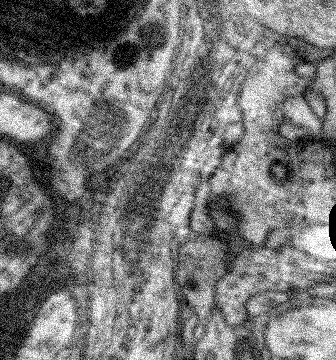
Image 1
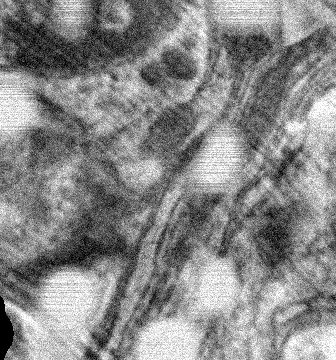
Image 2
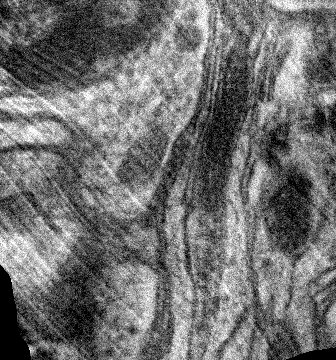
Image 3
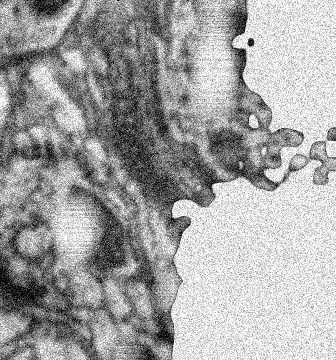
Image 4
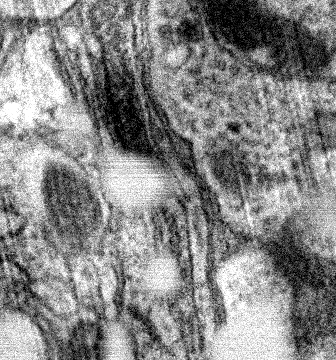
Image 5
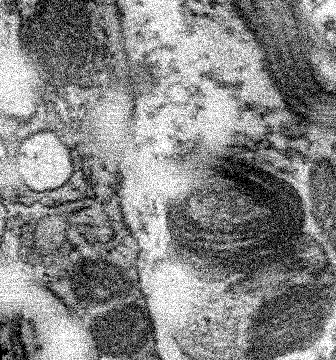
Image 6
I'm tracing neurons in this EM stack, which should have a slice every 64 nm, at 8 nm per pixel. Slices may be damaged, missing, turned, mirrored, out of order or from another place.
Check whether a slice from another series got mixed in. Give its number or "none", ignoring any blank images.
6

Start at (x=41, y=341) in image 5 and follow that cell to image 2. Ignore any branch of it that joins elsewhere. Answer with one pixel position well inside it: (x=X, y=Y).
(x=317, y=353)

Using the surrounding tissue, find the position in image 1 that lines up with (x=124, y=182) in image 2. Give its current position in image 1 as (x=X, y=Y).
(x=57, y=202)

